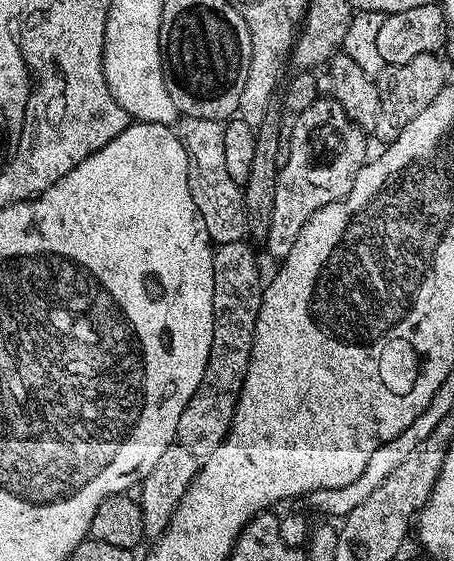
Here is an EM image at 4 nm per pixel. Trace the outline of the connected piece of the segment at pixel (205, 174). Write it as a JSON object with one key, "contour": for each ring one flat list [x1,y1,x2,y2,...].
{"contour":[[182,116,175,125,175,132,187,151,191,199,195,199,199,215,203,215,203,223,207,223,207,235,214,246,235,243,242,240,247,233,245,195,242,186,237,185,235,179,231,179,231,174,227,172,223,152,224,130,224,124,215,119,195,119,186,116]]}

